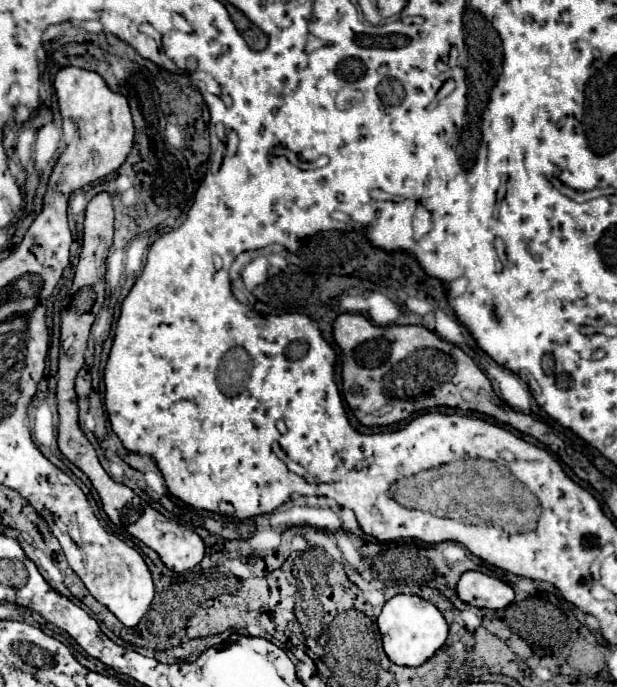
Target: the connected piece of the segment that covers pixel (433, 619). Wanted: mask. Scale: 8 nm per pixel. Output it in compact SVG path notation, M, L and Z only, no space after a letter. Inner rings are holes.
M394 595L380 613L380 635L388 659L396 665L418 667L428 661L446 641L448 623L436 605L418 595Z

